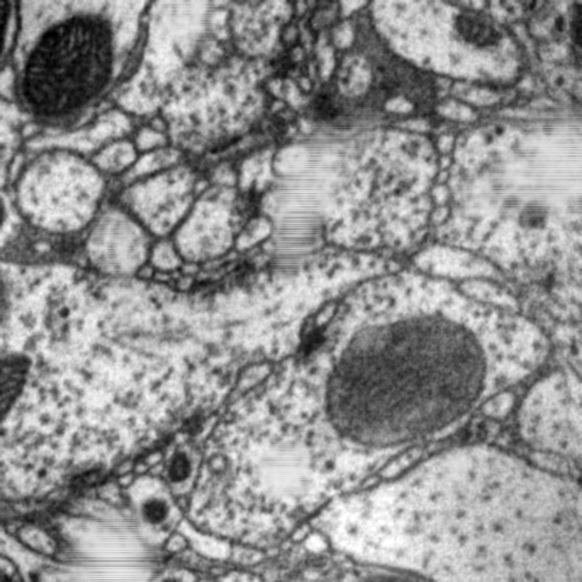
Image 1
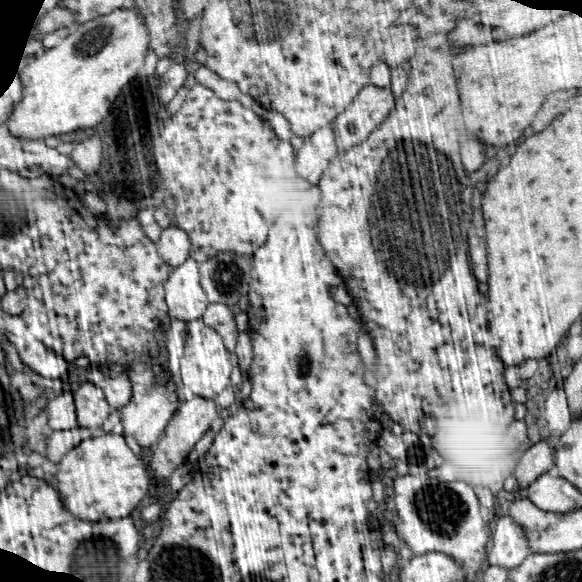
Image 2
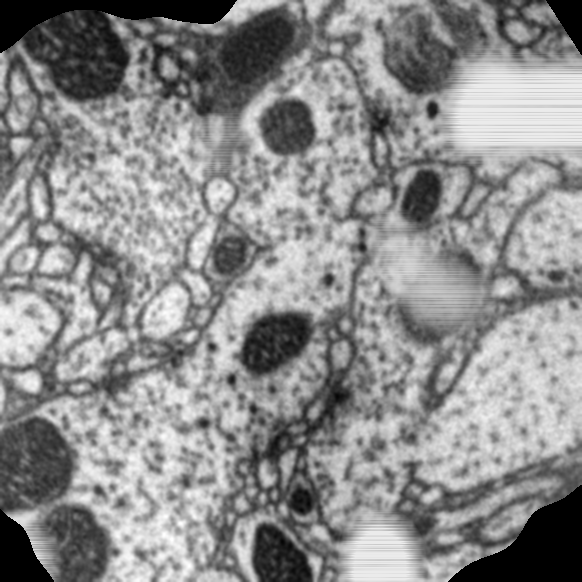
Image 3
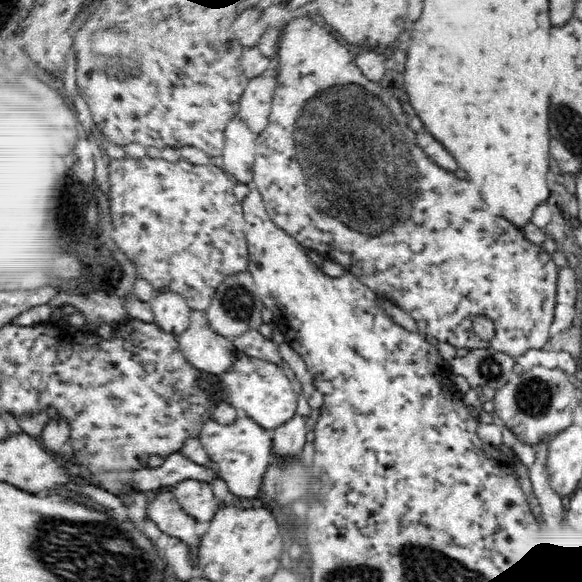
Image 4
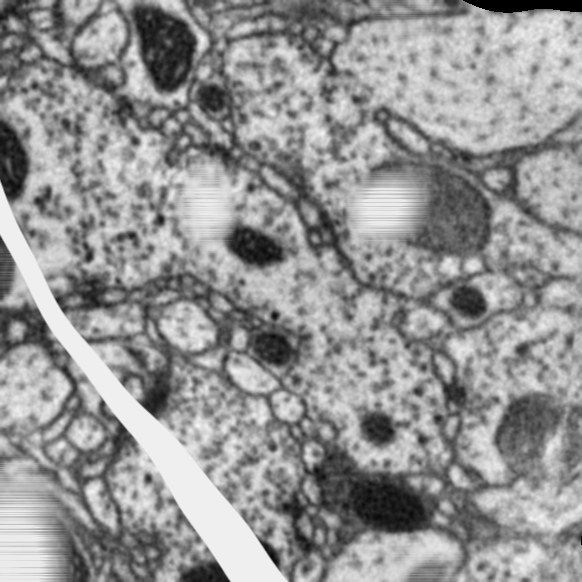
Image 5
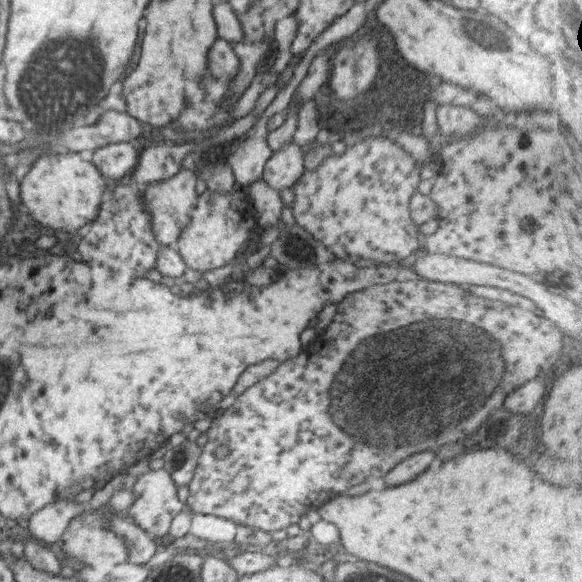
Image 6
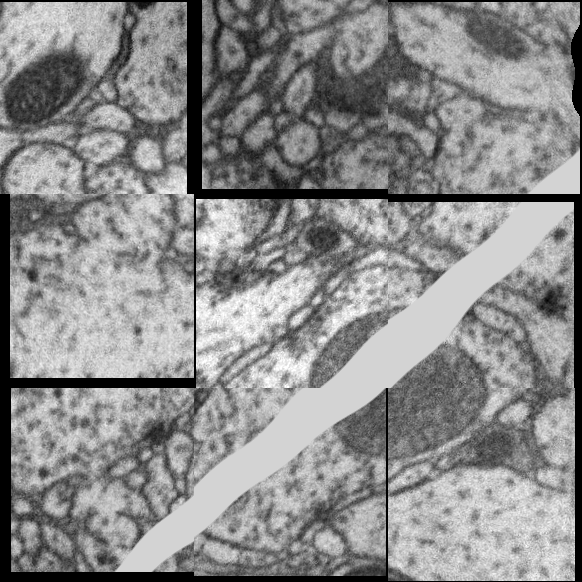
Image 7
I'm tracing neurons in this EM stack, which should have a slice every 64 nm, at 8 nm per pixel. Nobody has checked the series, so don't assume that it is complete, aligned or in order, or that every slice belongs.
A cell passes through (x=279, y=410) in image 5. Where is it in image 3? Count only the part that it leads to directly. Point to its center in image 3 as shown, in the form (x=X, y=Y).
(x=219, y=194)

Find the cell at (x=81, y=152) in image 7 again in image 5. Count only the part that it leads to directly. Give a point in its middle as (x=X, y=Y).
(x=85, y=432)

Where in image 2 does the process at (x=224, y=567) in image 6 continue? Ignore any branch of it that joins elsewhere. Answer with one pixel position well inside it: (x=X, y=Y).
(x=550, y=493)

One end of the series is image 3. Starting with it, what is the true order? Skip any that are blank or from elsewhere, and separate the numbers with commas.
3, 5, 2, 4, 1, 6, 7

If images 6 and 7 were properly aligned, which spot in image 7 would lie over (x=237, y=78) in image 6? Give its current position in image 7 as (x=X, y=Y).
(x=235, y=62)

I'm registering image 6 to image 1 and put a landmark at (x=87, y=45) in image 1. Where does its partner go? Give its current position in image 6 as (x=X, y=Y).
(x=82, y=44)

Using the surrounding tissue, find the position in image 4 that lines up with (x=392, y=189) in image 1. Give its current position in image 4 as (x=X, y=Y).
(x=178, y=203)

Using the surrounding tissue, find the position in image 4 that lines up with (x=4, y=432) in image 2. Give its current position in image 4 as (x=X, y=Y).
(x=125, y=570)

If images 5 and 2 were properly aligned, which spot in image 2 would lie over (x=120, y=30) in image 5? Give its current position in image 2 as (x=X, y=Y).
(x=435, y=566)

